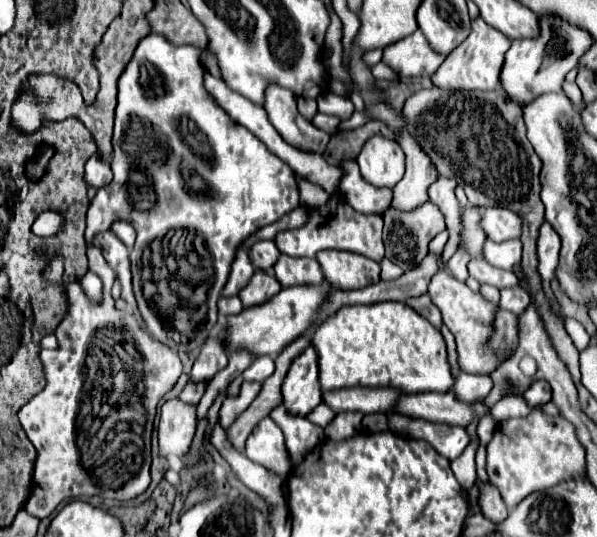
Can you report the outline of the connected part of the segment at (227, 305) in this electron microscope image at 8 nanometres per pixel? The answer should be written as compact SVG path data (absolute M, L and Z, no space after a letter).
M221 297L219 299L219 313L225 317L241 313L241 309L243 309L243 305L241 305L239 297Z

